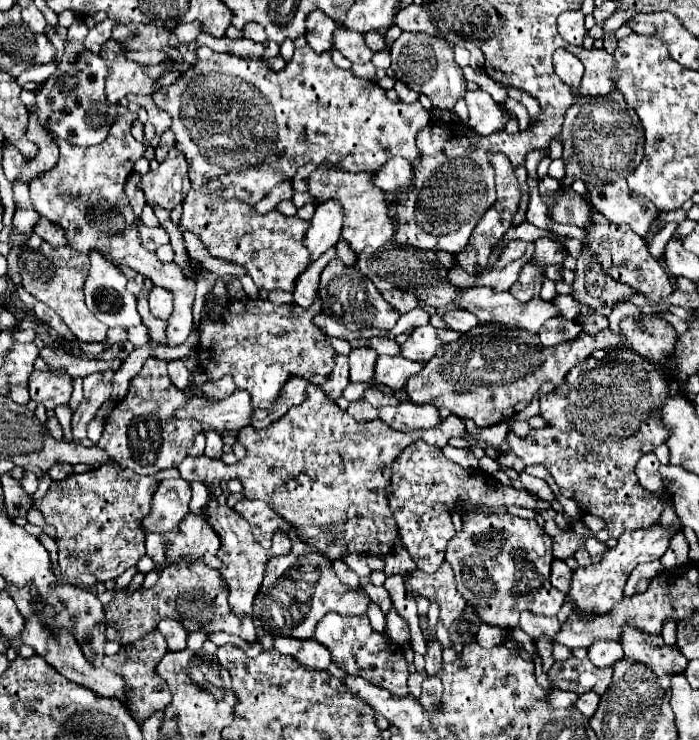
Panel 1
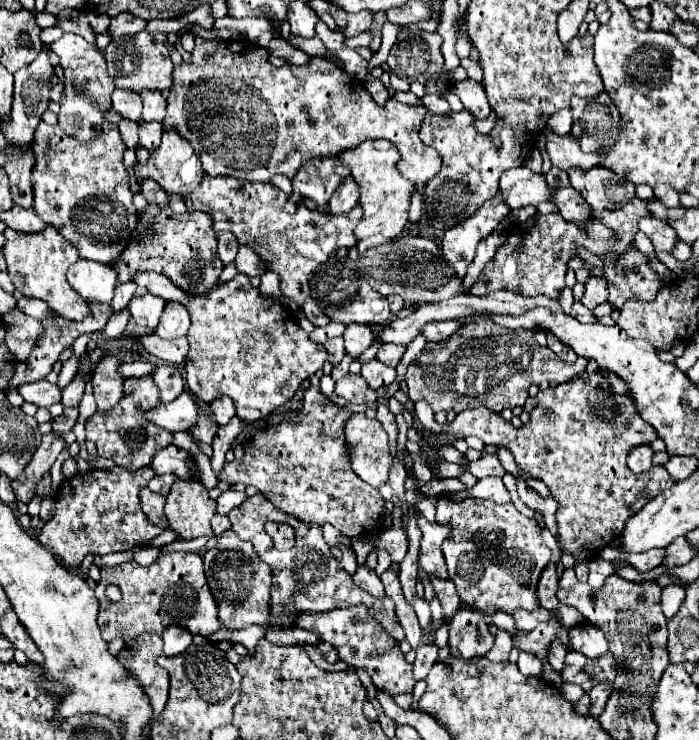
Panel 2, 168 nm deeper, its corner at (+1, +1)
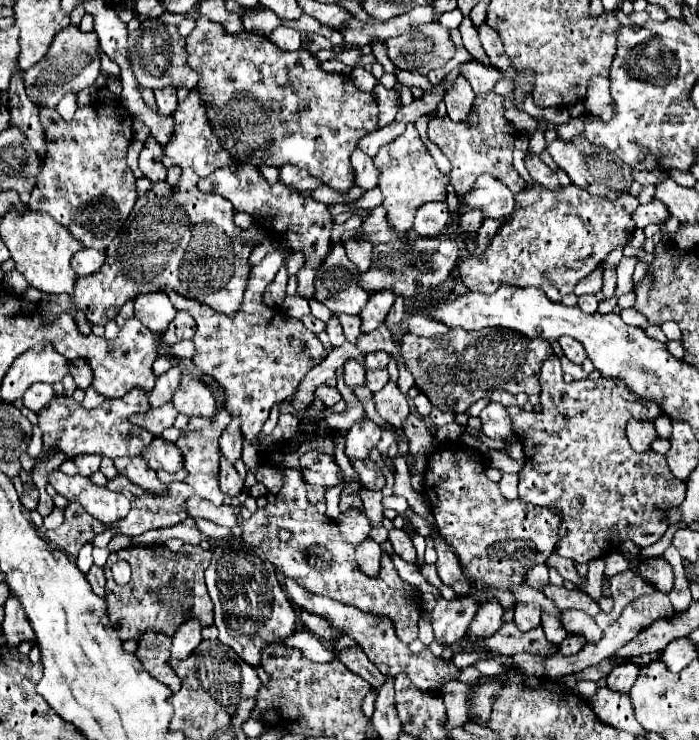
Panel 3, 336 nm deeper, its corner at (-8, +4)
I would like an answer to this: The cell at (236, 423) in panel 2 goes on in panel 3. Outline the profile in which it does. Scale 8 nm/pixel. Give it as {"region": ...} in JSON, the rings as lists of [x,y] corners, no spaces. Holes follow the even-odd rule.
{"region":[[[220,458],[219,482],[221,491],[231,497],[239,494],[244,486],[244,480],[239,476],[235,466],[225,459]]]}

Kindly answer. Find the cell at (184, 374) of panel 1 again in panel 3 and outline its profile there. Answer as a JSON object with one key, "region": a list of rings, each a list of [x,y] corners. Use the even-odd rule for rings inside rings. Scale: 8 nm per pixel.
{"region":[[[171,367],[167,373],[157,377],[157,383],[155,383],[153,391],[149,393],[151,407],[161,407],[173,399],[173,393],[177,391],[177,385],[181,383],[181,375],[183,373],[179,367]]]}

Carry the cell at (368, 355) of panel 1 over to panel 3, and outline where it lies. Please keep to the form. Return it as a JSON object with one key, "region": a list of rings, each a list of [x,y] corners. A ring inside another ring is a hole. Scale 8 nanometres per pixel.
{"region":[[[379,291],[379,293],[373,293],[373,299],[369,299],[369,303],[363,307],[361,311],[361,331],[363,333],[371,333],[375,331],[379,325],[383,325],[391,305],[395,301],[395,293],[391,291]]]}

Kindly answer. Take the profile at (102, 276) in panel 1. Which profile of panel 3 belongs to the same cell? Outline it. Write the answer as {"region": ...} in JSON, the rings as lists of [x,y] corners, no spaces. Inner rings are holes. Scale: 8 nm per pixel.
{"region":[[[81,249],[77,251],[77,255],[71,259],[71,267],[79,277],[89,277],[93,273],[97,273],[103,263],[105,263],[105,253],[101,251],[93,251],[93,249]]]}

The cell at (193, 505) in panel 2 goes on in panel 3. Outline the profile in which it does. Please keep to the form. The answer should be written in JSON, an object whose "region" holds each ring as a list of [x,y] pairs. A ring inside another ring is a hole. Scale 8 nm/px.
{"region":[[[219,407],[217,419],[213,419],[213,423],[209,423],[207,419],[189,419],[187,431],[183,431],[183,435],[177,439],[177,447],[183,451],[185,469],[189,473],[185,477],[185,483],[191,485],[199,497],[209,499],[215,505],[221,505],[223,497],[225,497],[219,487],[219,437],[229,421],[231,421],[231,417],[225,411],[225,407]]]}

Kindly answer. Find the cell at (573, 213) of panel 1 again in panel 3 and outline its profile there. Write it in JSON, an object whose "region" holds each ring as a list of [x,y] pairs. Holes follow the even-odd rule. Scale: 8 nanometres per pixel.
{"region":[[[479,175],[469,195],[465,195],[465,201],[471,209],[479,207],[487,219],[505,217],[515,205],[515,197],[509,191],[509,187],[505,187],[505,183],[501,183],[493,175]]]}

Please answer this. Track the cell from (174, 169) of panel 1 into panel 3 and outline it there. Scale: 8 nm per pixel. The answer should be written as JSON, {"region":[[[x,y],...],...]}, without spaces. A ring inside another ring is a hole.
{"region":[[[189,91],[185,101],[179,101],[177,111],[173,113],[175,127],[173,127],[173,137],[171,141],[163,147],[163,165],[169,167],[181,167],[187,169],[191,167],[199,177],[209,175],[215,167],[231,165],[233,161],[229,159],[229,153],[221,147],[219,139],[213,135],[207,117],[205,117],[205,105],[201,103],[197,91]]]}

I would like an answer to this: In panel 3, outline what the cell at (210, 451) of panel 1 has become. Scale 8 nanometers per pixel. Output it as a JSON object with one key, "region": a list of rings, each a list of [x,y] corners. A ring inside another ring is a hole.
{"region":[[[183,373],[181,385],[173,395],[173,405],[179,413],[187,417],[213,419],[217,413],[217,403],[209,385],[205,385],[201,379],[189,373]]]}

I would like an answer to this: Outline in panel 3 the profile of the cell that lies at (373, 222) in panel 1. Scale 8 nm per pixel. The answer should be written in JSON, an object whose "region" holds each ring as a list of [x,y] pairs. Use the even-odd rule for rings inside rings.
{"region":[[[409,123],[405,133],[399,135],[395,141],[383,145],[373,157],[373,163],[379,169],[379,189],[383,193],[387,221],[395,233],[407,233],[413,227],[417,207],[427,201],[445,201],[447,197],[447,177],[441,175],[441,171],[437,169],[413,123]]]}

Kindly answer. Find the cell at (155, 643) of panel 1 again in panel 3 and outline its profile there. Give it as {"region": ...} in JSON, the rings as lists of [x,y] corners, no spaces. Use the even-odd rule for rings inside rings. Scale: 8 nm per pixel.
{"region":[[[147,631],[141,637],[135,655],[155,679],[165,683],[173,693],[177,693],[181,689],[181,679],[167,663],[171,657],[169,649],[171,649],[171,637],[159,631]]]}

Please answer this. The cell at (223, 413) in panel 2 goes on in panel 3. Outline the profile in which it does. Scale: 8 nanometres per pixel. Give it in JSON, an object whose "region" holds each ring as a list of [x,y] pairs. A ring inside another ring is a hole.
{"region":[[[233,417],[221,435],[221,453],[235,463],[241,457],[241,417]]]}

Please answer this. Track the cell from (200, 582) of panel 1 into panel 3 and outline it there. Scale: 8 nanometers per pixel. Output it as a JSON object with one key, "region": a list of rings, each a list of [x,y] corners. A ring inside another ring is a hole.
{"region":[[[131,545],[119,553],[109,555],[107,565],[103,567],[107,577],[105,603],[113,629],[117,631],[121,641],[139,639],[139,635],[149,629],[173,637],[173,631],[181,623],[185,623],[185,619],[199,619],[203,627],[211,627],[213,603],[203,577],[209,563],[211,553],[201,549],[199,545],[183,545],[183,549],[177,553],[165,545]],[[115,559],[125,559],[133,569],[133,577],[127,585],[117,585],[111,577],[111,565],[115,563]]]}

